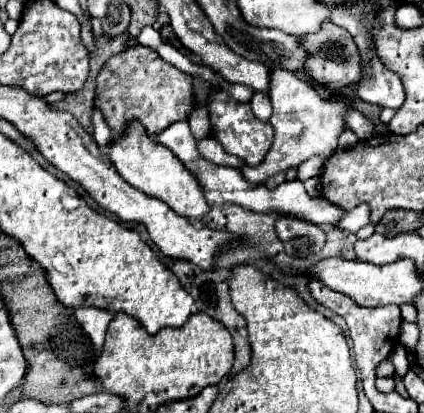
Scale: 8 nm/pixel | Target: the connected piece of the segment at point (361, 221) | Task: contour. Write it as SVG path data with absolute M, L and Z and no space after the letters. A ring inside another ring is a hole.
M360 203L360 207L354 207L344 215L344 219L338 223L338 227L356 233L368 221L370 221L370 207L368 207L368 203Z

